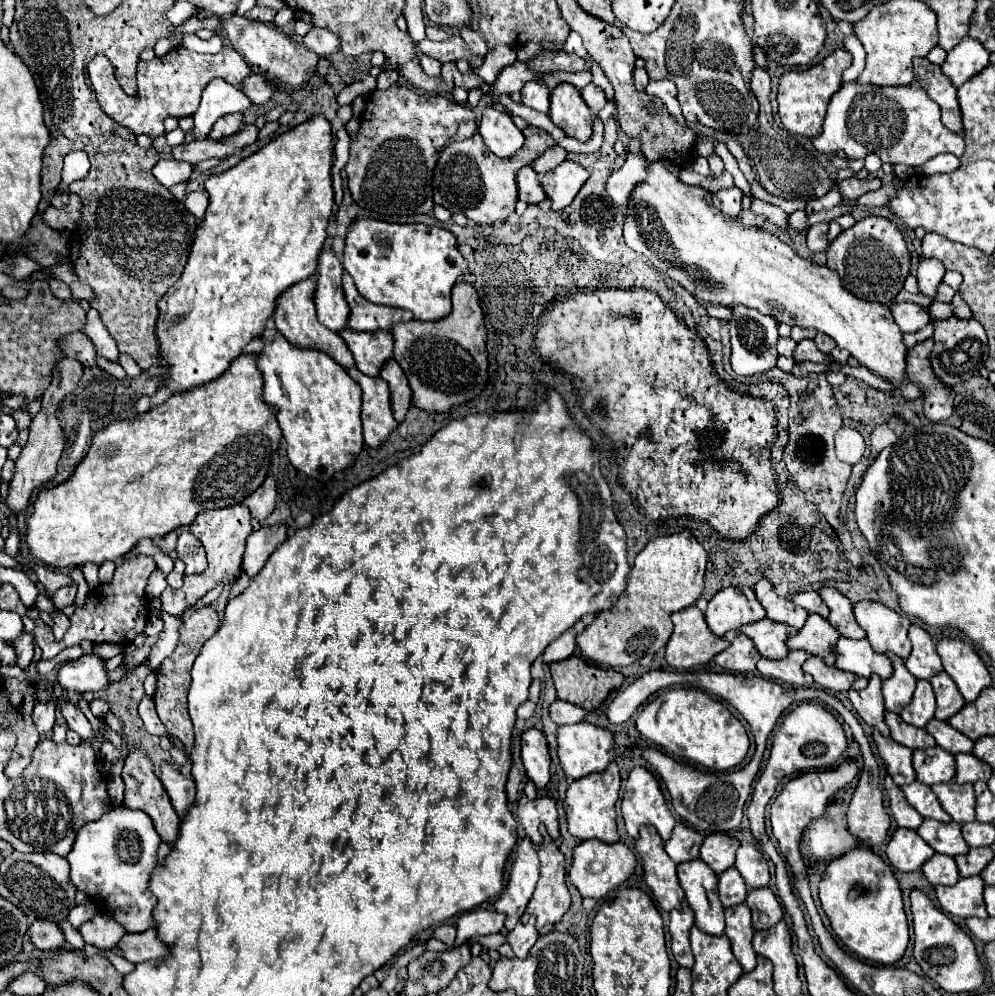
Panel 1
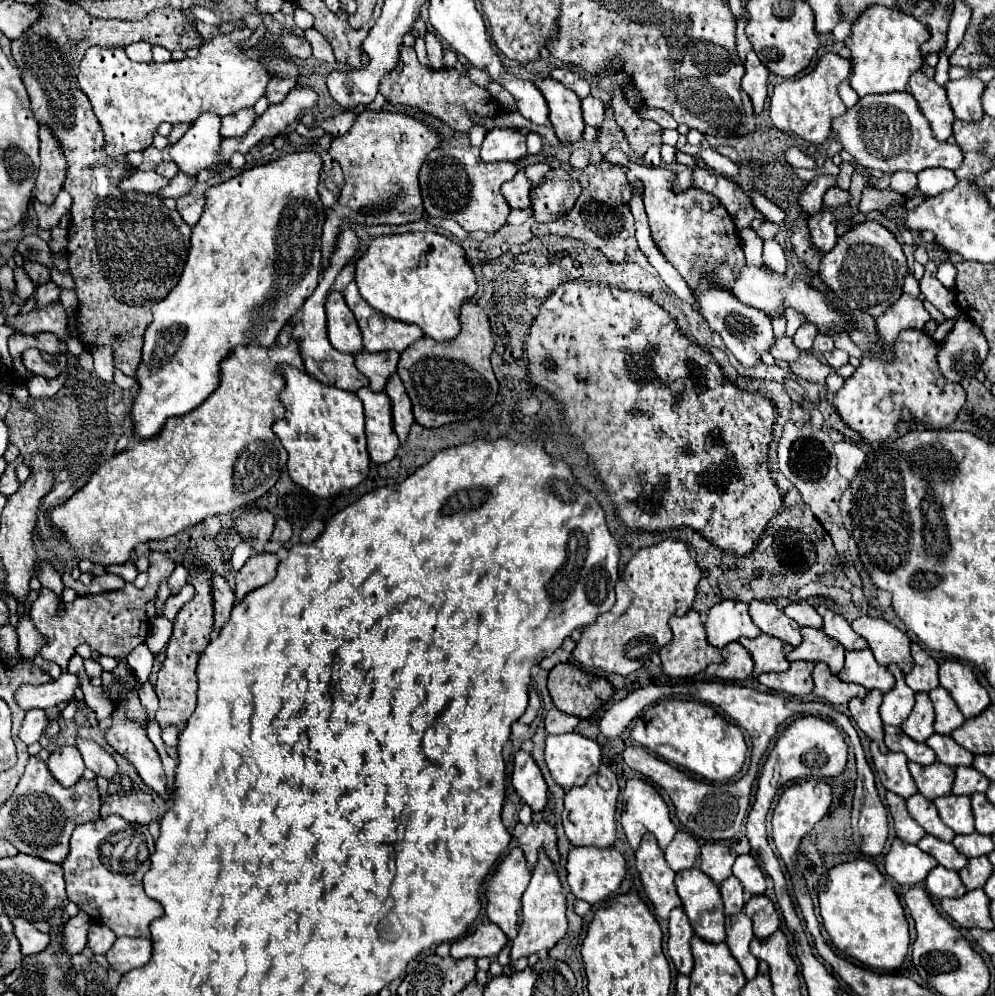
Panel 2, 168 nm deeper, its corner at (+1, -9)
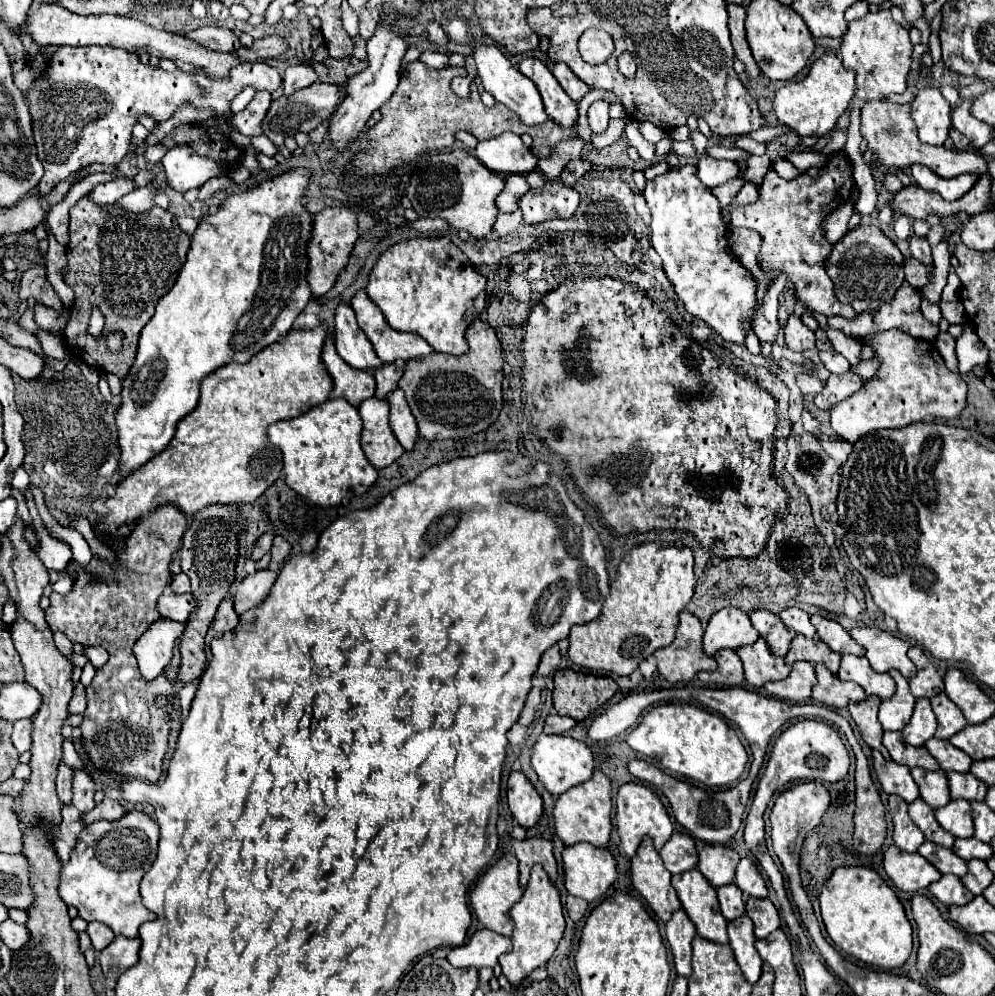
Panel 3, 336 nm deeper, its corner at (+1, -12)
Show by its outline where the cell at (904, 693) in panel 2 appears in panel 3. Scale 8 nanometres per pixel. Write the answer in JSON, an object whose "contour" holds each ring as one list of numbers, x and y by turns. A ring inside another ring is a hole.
{"contour":[[890,670,888,674,894,678,898,688,896,688,892,698,880,702,878,720,880,720,884,730,902,730,908,724,910,716,912,716,914,696,910,696,908,680,898,670]]}

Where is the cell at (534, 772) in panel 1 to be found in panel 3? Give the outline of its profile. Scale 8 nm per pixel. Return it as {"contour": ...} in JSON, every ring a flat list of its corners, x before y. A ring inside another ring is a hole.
{"contour":[[516,770,508,780,508,806,520,826,532,828,542,814,542,798,524,772]]}

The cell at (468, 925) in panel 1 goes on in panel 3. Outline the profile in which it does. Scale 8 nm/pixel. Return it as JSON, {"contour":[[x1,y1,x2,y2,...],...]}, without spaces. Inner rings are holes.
{"contour":[[482,928,482,930,476,930,470,942,452,948,448,954,448,962,456,968,468,968,468,966,494,968,498,958,502,954,508,954,510,948,512,948,510,938,504,938,488,928]]}

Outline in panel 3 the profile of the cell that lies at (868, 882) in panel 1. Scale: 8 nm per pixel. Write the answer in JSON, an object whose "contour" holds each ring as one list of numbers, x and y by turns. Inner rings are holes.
{"contour":[[866,866,836,868,832,872,832,876,828,878,828,882,822,886,818,900,820,900,822,920,824,920,828,936,848,956,854,956,854,958,858,958,858,960,862,960,874,968,884,968,884,970,900,968,908,960,908,956,912,952,912,926,904,914,904,906,900,904,898,896,880,878,880,874,876,870,866,868]]}

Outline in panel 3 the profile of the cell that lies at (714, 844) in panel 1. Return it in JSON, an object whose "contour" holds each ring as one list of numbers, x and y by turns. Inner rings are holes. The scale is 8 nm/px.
{"contour":[[706,844,700,852,698,870,708,878,714,888,726,886,734,880,734,870,740,856,736,850,720,846,720,844]]}

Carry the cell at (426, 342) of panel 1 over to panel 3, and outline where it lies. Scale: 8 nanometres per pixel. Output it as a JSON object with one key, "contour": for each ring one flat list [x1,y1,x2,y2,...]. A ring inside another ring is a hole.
{"contour":[[474,320,466,330,470,350,462,356,432,352,406,362,398,388,404,390,408,406,426,440,464,438,486,430,502,410,502,348,496,332,484,320]]}

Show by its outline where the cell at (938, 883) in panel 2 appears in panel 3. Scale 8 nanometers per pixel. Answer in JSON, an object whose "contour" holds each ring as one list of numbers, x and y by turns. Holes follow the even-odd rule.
{"contour":[[942,874,942,878,940,880,936,880,936,882,932,882,930,886,928,886,928,890,942,902,942,904,946,904,946,906,952,906,952,904,968,904,972,898,974,898,974,894,970,894,966,888,964,888,964,884,960,882,960,878,958,876,954,876,954,874]]}

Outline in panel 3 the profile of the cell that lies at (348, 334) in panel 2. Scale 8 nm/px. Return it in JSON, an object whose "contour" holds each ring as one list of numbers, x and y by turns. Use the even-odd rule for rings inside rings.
{"contour":[[338,304,334,316,334,340,336,350,344,362,358,370,374,370,382,366,370,340,356,322,356,314,348,304]]}

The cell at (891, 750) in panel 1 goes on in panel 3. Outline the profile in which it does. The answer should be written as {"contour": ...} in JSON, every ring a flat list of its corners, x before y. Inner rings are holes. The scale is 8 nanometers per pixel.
{"contour":[[872,750,872,762,874,762,874,772,878,776,878,782,886,794,898,794,908,804,920,796,908,766,896,764,894,760,884,760,884,756,878,750]]}

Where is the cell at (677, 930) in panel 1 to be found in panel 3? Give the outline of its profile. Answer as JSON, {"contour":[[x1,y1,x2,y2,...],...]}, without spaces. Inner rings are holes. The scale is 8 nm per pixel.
{"contour":[[684,910,674,912,674,916,666,924,666,938,672,948,674,968,680,976,692,974,692,938,696,936,696,926,690,922]]}

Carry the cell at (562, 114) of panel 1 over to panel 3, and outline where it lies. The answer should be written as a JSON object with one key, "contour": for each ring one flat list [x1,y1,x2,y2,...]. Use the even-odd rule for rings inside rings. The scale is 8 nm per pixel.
{"contour":[[524,58,518,64,518,70,536,84,550,120,562,128,572,128,578,120,578,104,554,80,550,66,536,58]]}

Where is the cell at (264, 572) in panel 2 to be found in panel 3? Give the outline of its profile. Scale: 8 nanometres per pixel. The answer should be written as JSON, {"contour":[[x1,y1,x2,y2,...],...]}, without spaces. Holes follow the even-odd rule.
{"contour":[[270,568,256,570,254,574,246,576,238,584,238,592,234,596,234,608,236,608,236,612,244,614,246,610,250,610,256,604,260,604,268,596,268,592,270,592,270,588,272,588,274,582,276,582,276,572,270,570]]}

